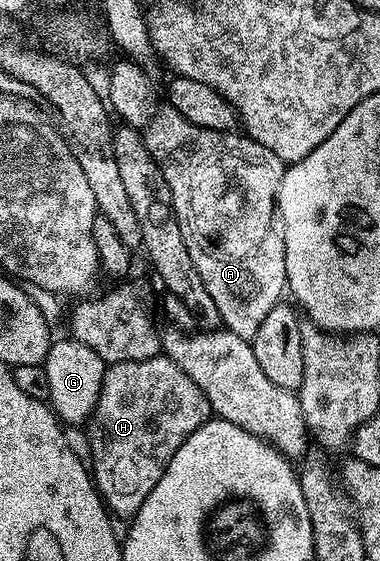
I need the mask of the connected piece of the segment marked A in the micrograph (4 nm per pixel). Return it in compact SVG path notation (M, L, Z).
M170 105L160 106L147 122L147 126L142 128L141 134L145 141L145 149L149 149L153 161L157 161L161 173L165 173L165 181L169 181L169 193L173 197L173 209L181 225L181 237L185 237L185 249L189 249L189 257L193 257L193 265L197 265L197 273L201 273L201 285L205 285L209 297L213 297L213 305L217 305L217 313L221 313L222 326L226 330L237 333L237 337L251 340L257 333L257 329L261 329L261 321L265 321L269 309L277 306L288 290L285 273L285 241L282 230L277 229L277 196L283 180L284 163L279 160L277 153L269 153L265 145L248 139L246 134L201 129L201 125L193 125L193 121L185 121L185 117L181 117L181 113L177 113Z

